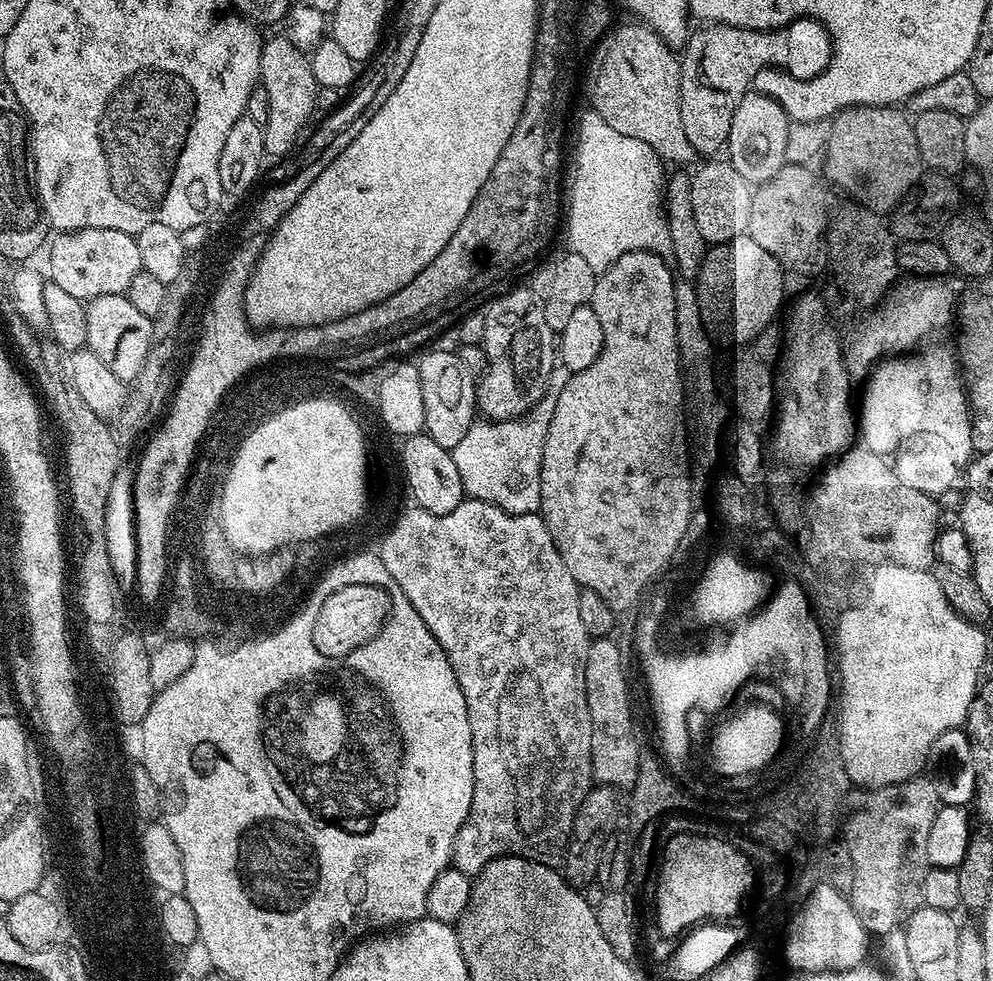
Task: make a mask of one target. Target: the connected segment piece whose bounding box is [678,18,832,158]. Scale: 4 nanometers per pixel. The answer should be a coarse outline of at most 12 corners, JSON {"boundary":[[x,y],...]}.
{"boundary":[[811,18],[708,22],[678,60],[682,131],[725,147],[734,106],[775,68],[809,80],[832,39]]}

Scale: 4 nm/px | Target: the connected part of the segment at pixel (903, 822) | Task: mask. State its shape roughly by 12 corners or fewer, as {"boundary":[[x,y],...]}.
{"boundary":[[924,774],[843,797],[850,899],[873,937],[922,907],[941,806]]}

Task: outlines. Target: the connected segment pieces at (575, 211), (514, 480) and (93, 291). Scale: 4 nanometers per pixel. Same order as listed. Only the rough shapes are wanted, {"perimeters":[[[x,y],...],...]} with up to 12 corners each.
{"perimeters":[[[588,110],[567,247],[603,270],[671,249],[662,161]],[[480,418],[450,449],[465,493],[534,504],[524,420]],[[61,232],[51,283],[87,302],[123,296],[142,270],[131,232]]]}

